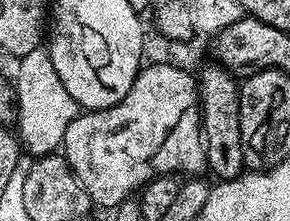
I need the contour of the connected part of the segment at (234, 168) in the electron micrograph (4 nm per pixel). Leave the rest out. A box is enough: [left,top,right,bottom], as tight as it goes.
[199,65,246,180]

